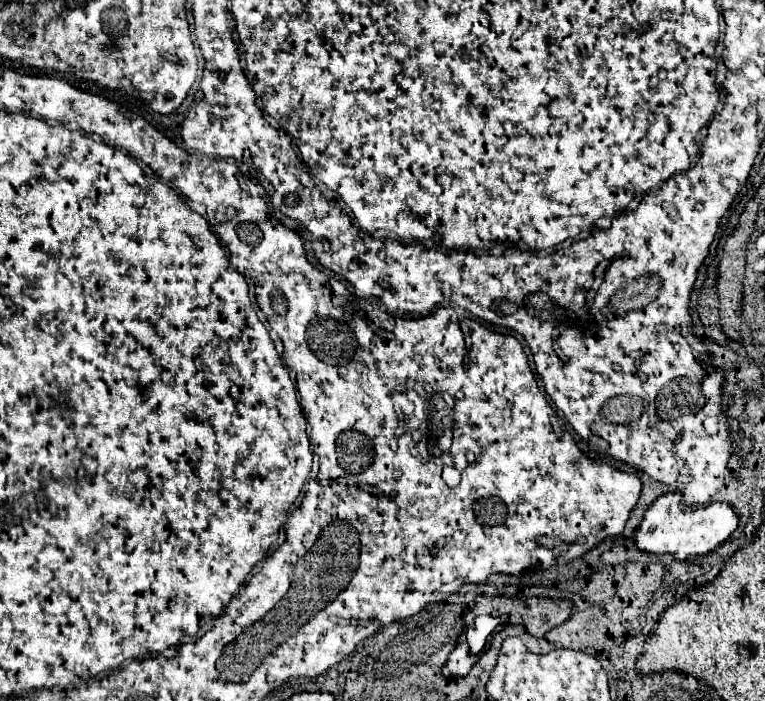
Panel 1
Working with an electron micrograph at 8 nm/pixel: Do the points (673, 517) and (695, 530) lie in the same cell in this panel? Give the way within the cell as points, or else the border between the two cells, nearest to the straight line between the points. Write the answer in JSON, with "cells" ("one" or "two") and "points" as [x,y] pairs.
{"cells":"one","points":[[678,534]]}

